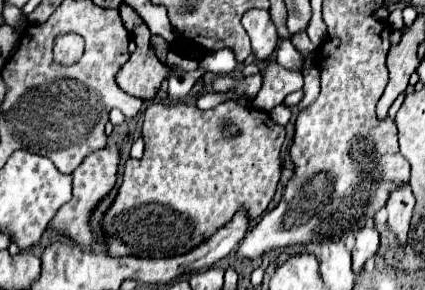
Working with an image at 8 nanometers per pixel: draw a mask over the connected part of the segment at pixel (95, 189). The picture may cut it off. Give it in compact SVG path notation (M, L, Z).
M105 146L99 152L87 154L83 164L79 164L79 168L75 168L75 172L71 174L73 176L73 198L67 204L63 204L63 208L59 208L59 212L55 214L55 220L47 228L65 238L71 238L81 248L89 248L95 242L89 220L91 220L93 210L99 206L99 202L111 192L111 188L117 182L119 158L121 158L119 146Z

